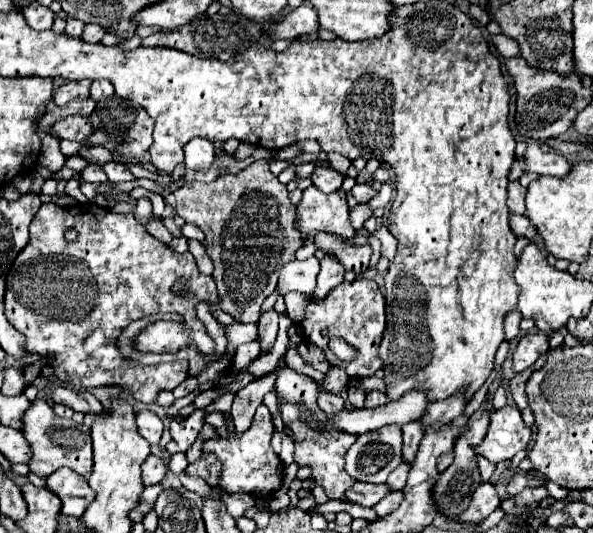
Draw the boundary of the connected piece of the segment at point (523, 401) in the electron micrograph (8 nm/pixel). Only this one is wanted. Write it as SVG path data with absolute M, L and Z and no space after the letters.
M543 354L531 368L527 368L527 370L523 370L521 374L515 374L515 376L513 376L513 380L511 380L511 394L513 394L513 400L515 400L515 404L517 404L519 410L527 408L527 394L525 394L527 378L529 378L537 368L541 368L541 366L545 364L545 360L547 360L547 356Z

